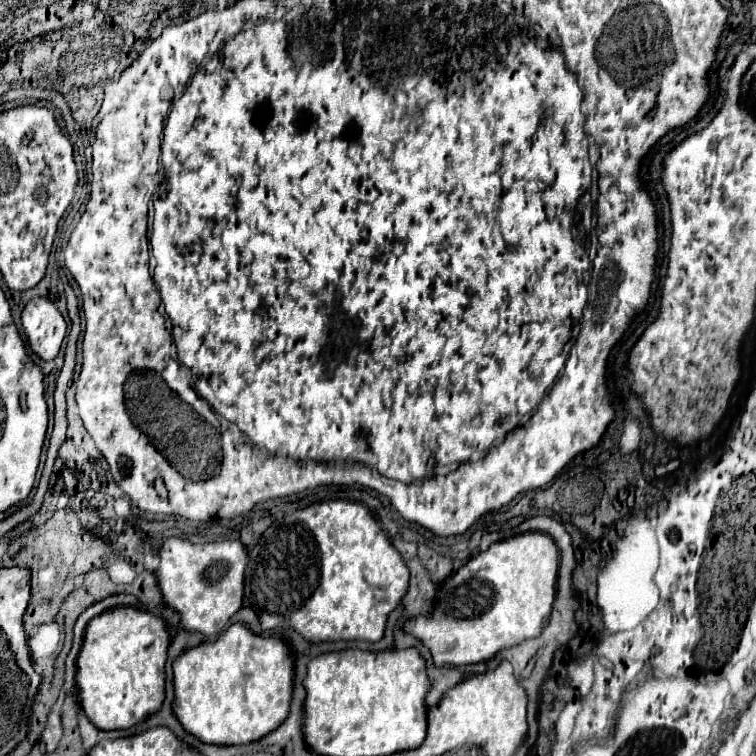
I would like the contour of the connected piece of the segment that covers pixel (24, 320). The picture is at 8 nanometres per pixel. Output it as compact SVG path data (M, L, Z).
M33 298L21 312L21 324L31 350L43 360L53 360L68 327L57 306L47 298Z

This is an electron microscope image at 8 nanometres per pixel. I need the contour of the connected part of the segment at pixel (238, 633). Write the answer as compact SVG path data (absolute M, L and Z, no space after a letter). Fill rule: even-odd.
M237 622L215 642L185 650L173 662L173 712L181 726L205 744L249 744L287 720L293 696L295 664L291 646L281 636L261 638Z

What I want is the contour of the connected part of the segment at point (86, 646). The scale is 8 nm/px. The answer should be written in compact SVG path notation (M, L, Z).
M133 606L111 608L89 622L77 658L77 688L81 708L97 728L125 730L161 710L169 644L165 620Z

